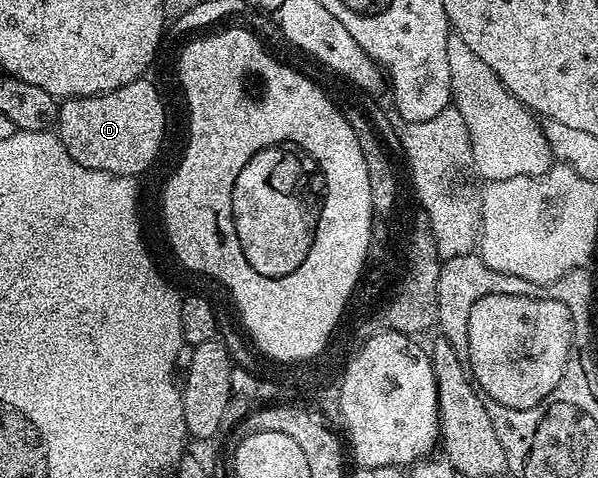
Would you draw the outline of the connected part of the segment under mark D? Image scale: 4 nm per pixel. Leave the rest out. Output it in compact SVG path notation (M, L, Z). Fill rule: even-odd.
M148 79L131 81L126 83L126 87L118 87L109 93L99 93L96 97L69 97L58 109L58 136L69 155L78 163L82 163L82 167L90 167L107 173L116 173L119 177L136 177L141 175L140 173L146 172L151 167L152 160L160 153L160 143L164 139L164 101L160 98L159 91L148 82Z

